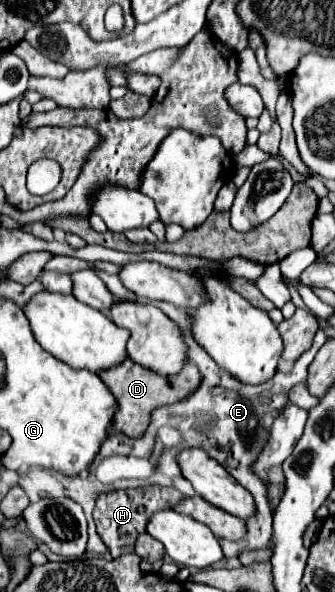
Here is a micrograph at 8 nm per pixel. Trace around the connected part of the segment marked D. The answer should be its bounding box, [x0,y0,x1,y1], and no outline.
[97,359,199,437]

